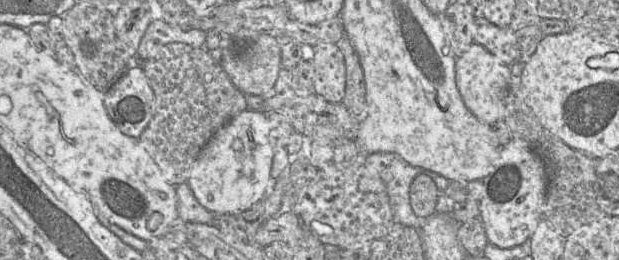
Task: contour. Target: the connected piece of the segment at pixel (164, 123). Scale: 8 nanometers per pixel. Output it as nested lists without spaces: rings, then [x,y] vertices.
[[[169,43],[142,60],[142,69],[154,92],[154,114],[138,139],[161,170],[166,182],[174,187],[187,182],[194,161],[214,134],[229,120],[247,110],[245,95],[233,85],[215,53],[185,43]]]

